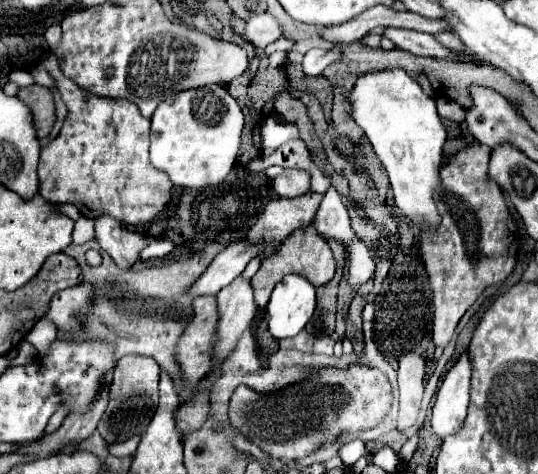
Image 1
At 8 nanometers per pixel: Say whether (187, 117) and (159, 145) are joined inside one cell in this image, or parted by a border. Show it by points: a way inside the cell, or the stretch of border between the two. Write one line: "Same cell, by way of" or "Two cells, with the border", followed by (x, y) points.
Same cell, by way of (170, 137)

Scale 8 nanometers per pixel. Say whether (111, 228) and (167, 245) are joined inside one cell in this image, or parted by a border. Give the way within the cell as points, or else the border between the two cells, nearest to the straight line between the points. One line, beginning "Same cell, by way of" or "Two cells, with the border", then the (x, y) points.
Two cells, with the border (140, 260), (140, 254), (142, 250), (146, 248), (146, 246), (150, 245), (151, 242), (156, 239), (157, 235)

